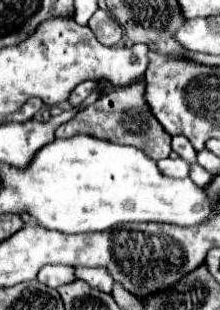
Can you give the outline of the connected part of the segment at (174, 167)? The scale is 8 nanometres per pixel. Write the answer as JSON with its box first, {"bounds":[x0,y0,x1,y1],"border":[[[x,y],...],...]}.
{"bounds":[158,157,190,177],"border":[[[182,157],[160,159],[158,167],[162,169],[164,175],[170,175],[170,177],[188,177],[190,175],[190,163],[186,163]]]}

